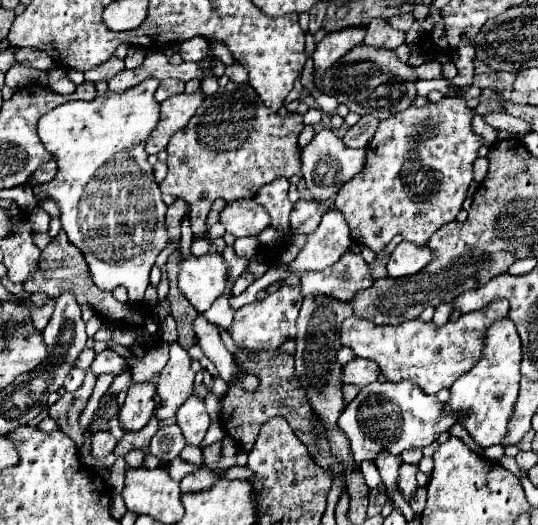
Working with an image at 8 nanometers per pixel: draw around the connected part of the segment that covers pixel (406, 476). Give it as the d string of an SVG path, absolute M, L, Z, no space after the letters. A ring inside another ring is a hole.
M402 463L402 467L400 467L400 491L404 493L404 497L406 497L408 501L410 501L410 497L414 495L416 487L418 487L418 483L416 483L416 473L418 473L418 469L416 469L414 465Z

